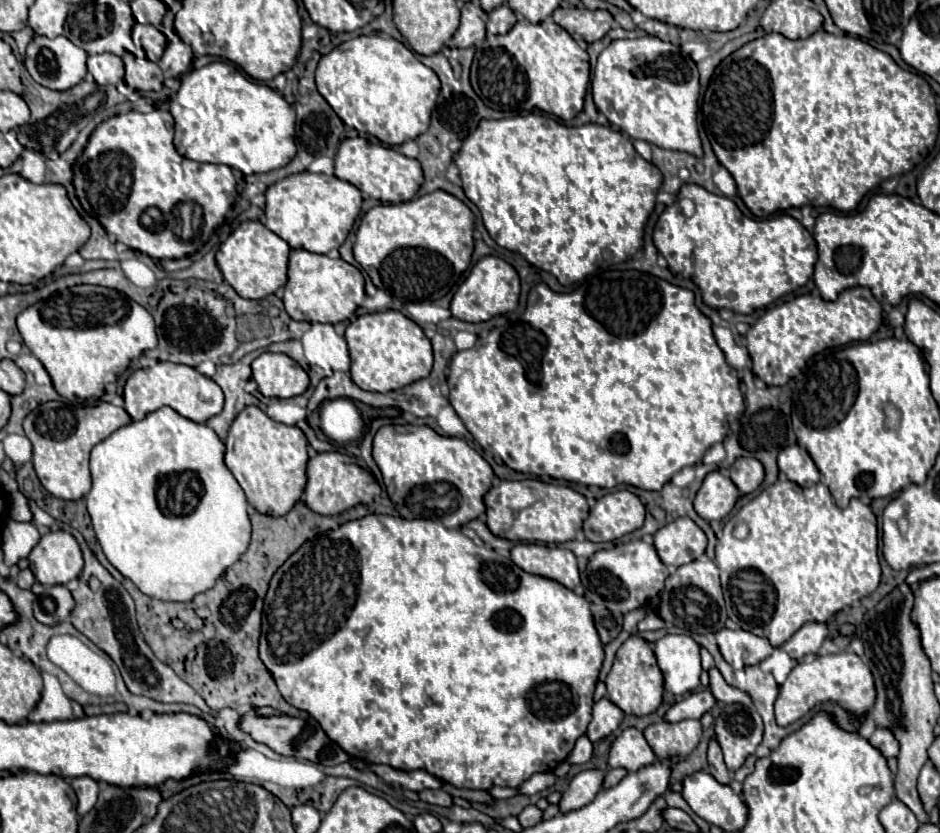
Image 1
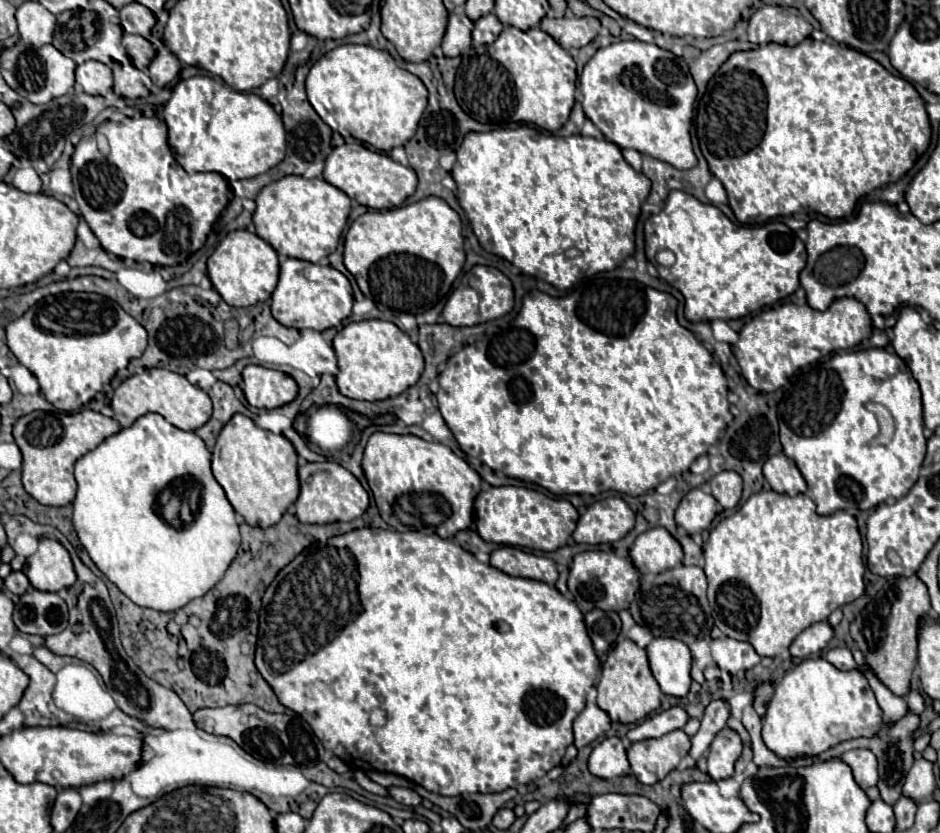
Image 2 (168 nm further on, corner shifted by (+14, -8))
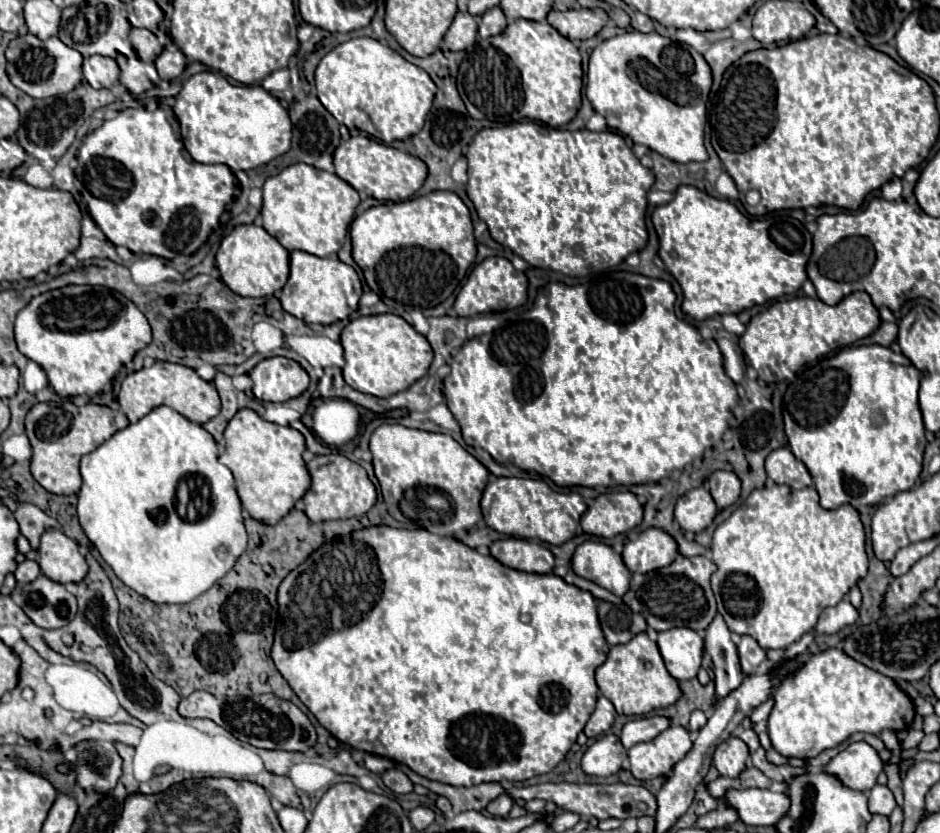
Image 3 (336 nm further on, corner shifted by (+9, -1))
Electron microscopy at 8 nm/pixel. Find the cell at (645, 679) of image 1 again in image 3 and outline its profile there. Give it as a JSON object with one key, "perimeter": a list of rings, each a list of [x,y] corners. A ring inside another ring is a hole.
{"perimeter":[[[640,632],[634,640],[614,646],[608,652],[606,662],[596,670],[596,684],[614,704],[616,712],[626,716],[642,716],[658,708],[668,708],[682,696],[678,680],[666,670],[656,642],[652,642],[646,632]]]}

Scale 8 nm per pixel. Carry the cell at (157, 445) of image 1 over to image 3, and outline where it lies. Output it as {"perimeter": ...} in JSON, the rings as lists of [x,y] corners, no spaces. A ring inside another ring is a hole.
{"perimeter":[[[168,406],[154,408],[150,414],[146,414],[136,424],[130,424],[124,430],[116,432],[110,440],[106,440],[94,452],[82,456],[80,472],[82,472],[82,480],[84,480],[82,488],[78,492],[78,518],[80,518],[82,530],[86,532],[90,542],[98,548],[100,556],[112,566],[114,574],[126,586],[130,586],[132,590],[136,590],[138,594],[146,596],[148,600],[152,600],[156,604],[186,604],[186,602],[198,598],[202,592],[212,588],[226,572],[230,572],[232,566],[236,564],[236,560],[240,558],[240,554],[246,550],[248,538],[246,538],[246,528],[242,522],[242,504],[240,504],[240,498],[234,488],[232,472],[218,460],[218,446],[216,446],[214,438],[200,424],[190,422],[188,418],[184,418],[182,414],[178,414],[176,410],[172,410]]]}

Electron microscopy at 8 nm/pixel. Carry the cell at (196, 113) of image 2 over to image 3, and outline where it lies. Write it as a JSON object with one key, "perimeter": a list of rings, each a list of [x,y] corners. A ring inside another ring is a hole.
{"perimeter":[[[200,72],[188,78],[176,96],[174,114],[180,120],[188,154],[202,164],[226,164],[234,172],[250,170],[290,150],[292,124],[278,98],[258,84],[234,86],[220,72]]]}

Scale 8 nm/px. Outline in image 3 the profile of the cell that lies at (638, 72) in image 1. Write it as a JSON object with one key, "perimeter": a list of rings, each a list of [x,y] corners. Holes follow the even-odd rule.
{"perimeter":[[[624,32],[604,40],[594,48],[588,64],[586,96],[594,110],[602,114],[608,128],[632,138],[634,144],[644,144],[672,162],[702,162],[708,160],[704,148],[706,126],[706,102],[712,88],[712,70],[704,56],[692,46],[672,42],[658,32]]]}

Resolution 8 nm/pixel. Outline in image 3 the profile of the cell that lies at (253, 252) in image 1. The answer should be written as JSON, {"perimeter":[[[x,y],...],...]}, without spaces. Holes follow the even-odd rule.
{"perimeter":[[[248,224],[248,226],[236,226],[220,244],[216,252],[216,266],[220,270],[222,282],[240,296],[260,298],[260,296],[272,296],[274,292],[282,290],[288,276],[290,276],[290,252],[272,238],[262,226]]]}

